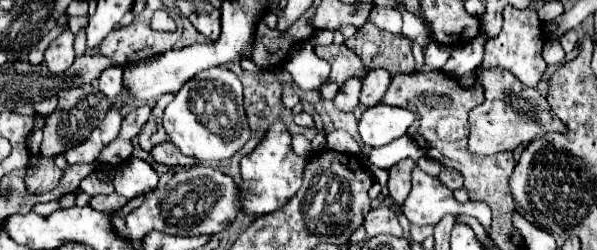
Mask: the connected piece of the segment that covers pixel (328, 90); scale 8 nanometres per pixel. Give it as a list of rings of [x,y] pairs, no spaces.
[[[330,44],[330,46],[316,46],[314,48],[316,54],[326,60],[332,66],[332,72],[328,76],[328,80],[320,86],[320,94],[322,98],[334,98],[336,92],[340,90],[340,84],[344,84],[344,80],[348,76],[364,76],[366,70],[362,66],[362,62],[356,58],[356,54],[352,50],[348,50],[344,44]]]

